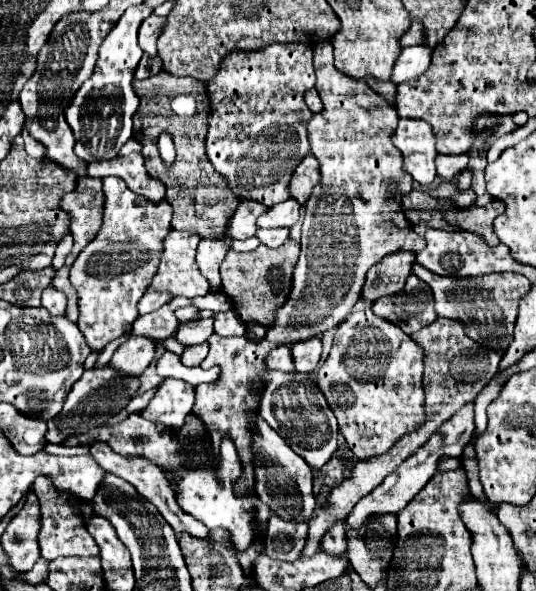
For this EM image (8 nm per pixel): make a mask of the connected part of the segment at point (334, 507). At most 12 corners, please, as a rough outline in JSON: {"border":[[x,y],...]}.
{"border":[[427,417],[383,457],[355,461],[351,477],[329,493],[309,521],[303,555],[313,557],[329,523],[349,509],[413,455],[441,425]]}

